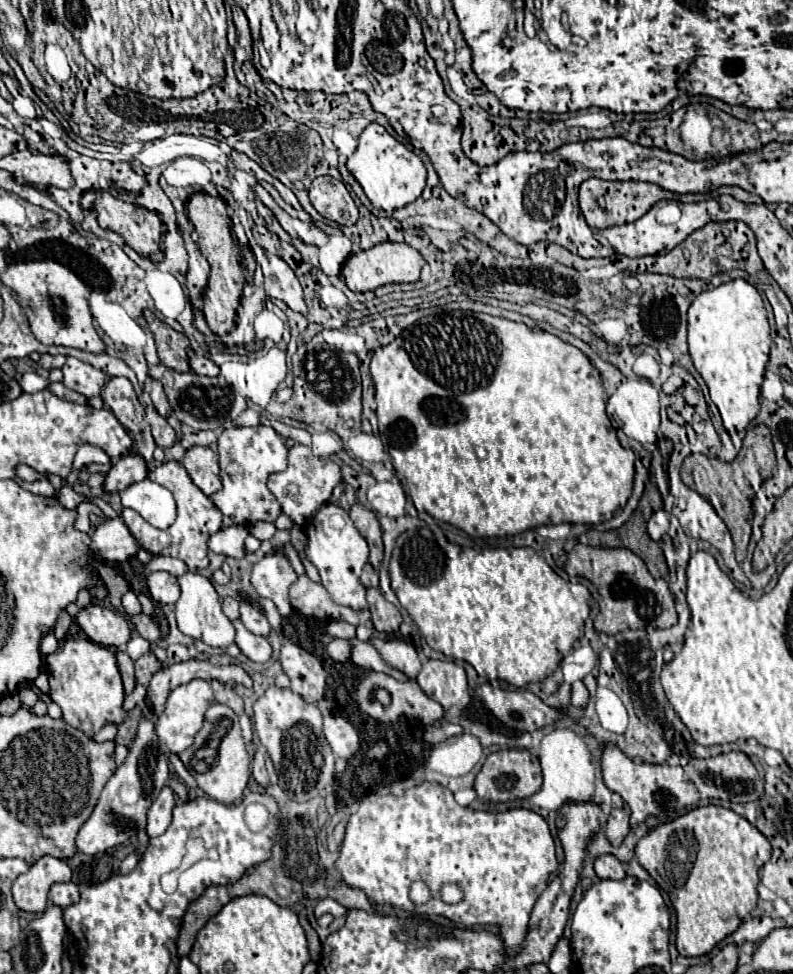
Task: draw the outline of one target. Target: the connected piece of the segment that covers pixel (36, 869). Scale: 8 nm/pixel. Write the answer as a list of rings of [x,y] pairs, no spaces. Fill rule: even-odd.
[[[45,855],[13,883],[13,901],[21,911],[43,913],[47,909],[47,893],[53,883],[69,883],[71,869],[65,861]]]

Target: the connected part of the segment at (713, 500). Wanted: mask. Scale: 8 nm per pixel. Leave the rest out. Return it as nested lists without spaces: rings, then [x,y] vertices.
[[[757,425],[747,431],[742,448],[732,462],[723,462],[697,453],[689,455],[681,466],[682,481],[709,501],[719,517],[726,523],[733,535],[735,555],[739,563],[743,563],[743,559],[747,557],[747,545],[751,538],[753,519],[752,500],[755,492],[747,479],[765,481],[767,477],[773,475],[775,465],[777,463],[775,463],[771,432],[765,425]]]

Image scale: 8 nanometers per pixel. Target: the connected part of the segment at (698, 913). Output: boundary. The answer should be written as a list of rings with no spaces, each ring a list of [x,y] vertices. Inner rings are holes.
[[[707,805],[657,825],[637,843],[635,857],[661,889],[669,889],[677,907],[677,951],[697,957],[731,935],[743,923],[743,915],[755,907],[759,869],[769,861],[771,845],[745,817],[725,807]]]

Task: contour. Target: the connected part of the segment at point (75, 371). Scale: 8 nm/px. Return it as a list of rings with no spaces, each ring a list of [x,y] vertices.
[[[67,357],[67,363],[63,365],[63,383],[77,391],[83,393],[87,399],[97,397],[101,393],[101,387],[105,385],[105,373],[91,367],[89,363],[83,363],[75,357]]]

